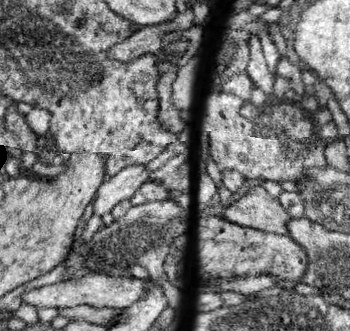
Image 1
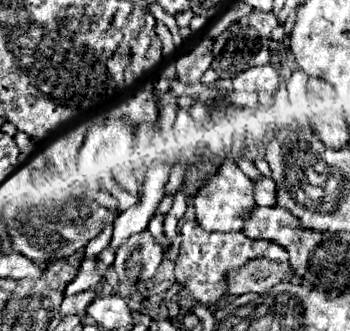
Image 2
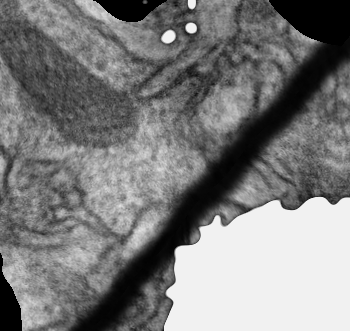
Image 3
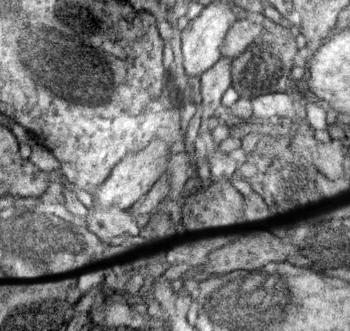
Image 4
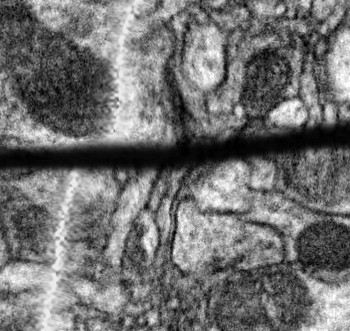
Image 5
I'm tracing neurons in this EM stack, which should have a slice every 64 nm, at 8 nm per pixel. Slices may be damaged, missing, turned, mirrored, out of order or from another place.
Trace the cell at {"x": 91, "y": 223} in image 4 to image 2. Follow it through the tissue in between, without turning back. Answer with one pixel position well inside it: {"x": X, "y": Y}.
{"x": 125, "y": 179}

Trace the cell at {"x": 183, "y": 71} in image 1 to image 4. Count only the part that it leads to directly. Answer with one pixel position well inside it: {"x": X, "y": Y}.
{"x": 202, "y": 38}

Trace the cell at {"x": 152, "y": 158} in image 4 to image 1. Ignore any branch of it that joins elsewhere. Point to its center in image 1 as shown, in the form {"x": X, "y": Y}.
{"x": 121, "y": 187}

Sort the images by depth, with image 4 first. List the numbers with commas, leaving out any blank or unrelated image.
4, 2, 5, 3, 1

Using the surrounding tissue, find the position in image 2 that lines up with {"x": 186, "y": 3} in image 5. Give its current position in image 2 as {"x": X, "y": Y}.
{"x": 185, "y": 15}

